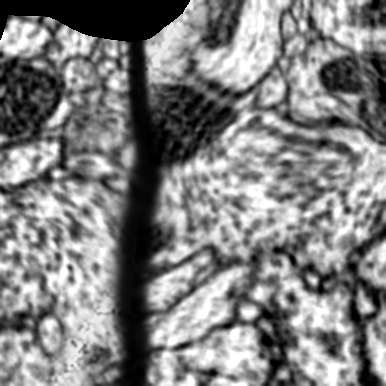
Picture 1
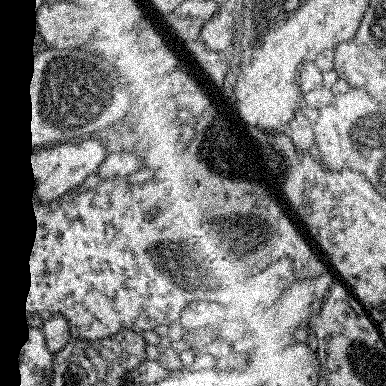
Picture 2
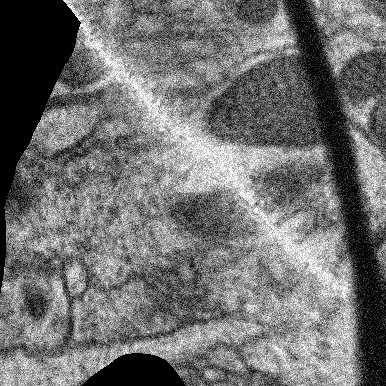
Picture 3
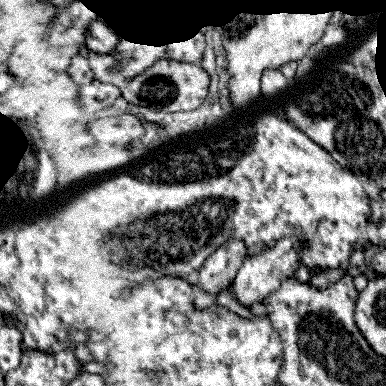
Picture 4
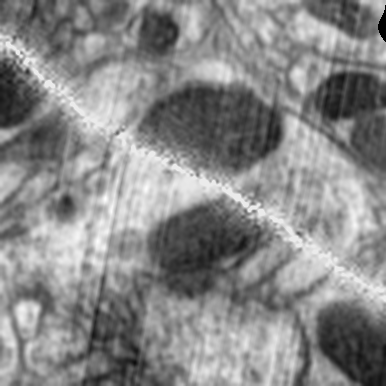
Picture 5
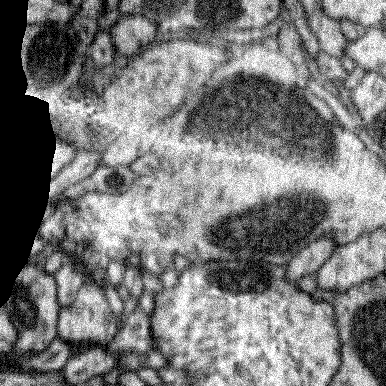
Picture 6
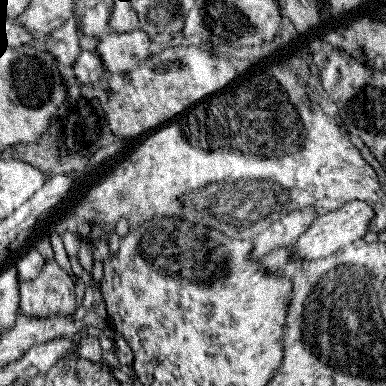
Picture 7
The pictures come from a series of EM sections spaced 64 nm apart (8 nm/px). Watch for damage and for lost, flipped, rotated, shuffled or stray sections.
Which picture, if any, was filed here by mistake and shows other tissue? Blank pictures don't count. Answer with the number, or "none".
none

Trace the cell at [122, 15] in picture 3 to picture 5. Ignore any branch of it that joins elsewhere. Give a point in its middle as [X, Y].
[43, 25]

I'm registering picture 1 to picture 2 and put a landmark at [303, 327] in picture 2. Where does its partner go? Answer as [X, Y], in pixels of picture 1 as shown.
[246, 299]

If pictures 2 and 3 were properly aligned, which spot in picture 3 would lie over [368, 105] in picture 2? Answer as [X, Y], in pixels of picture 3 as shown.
[364, 45]

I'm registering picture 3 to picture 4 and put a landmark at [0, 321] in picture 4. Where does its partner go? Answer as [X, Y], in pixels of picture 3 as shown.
[75, 250]

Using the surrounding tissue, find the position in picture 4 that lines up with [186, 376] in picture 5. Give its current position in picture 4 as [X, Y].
[160, 378]

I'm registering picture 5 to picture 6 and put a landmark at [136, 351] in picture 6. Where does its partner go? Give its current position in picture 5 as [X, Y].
[111, 358]

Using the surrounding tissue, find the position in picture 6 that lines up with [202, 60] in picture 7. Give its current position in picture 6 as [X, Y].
[199, 45]

